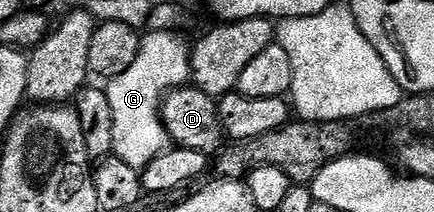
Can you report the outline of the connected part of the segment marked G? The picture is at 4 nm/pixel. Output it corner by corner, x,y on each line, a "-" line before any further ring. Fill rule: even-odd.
146,30
141,35
139,54
135,61
119,77
108,80
107,94
111,101
113,118
113,154
137,172
144,171
155,157
159,157
169,146
169,134
161,120
161,101
168,91
186,86
190,82
189,57
191,43
176,31

